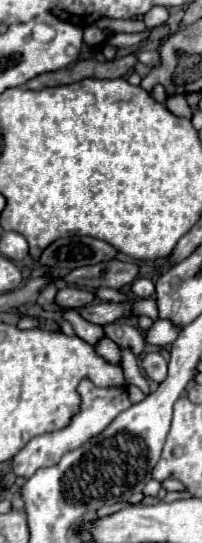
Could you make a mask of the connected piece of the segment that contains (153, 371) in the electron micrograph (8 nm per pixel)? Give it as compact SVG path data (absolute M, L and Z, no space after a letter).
M159 352L145 354L143 360L141 360L141 368L155 382L163 382L165 376L167 376L167 362L165 362L165 358Z

